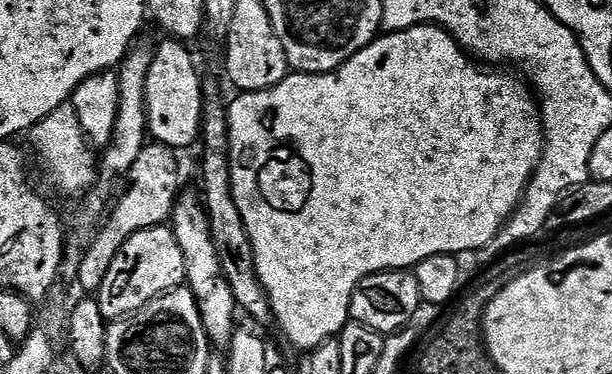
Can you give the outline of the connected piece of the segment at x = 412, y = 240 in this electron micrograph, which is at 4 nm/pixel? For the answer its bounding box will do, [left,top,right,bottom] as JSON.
[227,24,543,352]

